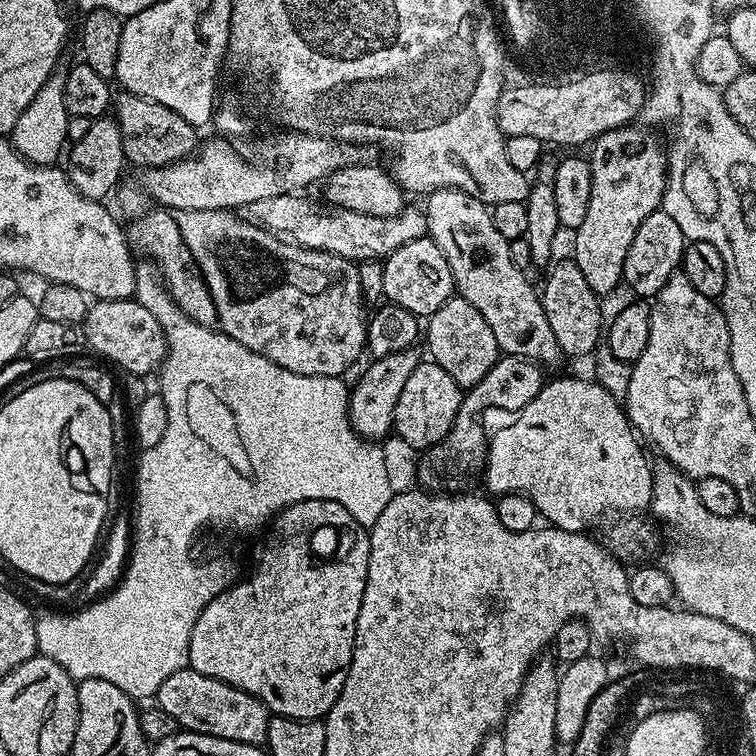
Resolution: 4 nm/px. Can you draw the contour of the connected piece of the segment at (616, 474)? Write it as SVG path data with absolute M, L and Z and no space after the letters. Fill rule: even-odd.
M576 376L549 379L539 394L509 420L512 420L509 424L492 432L488 441L489 493L529 496L537 513L543 519L545 516L551 527L567 532L587 533L588 527L607 512L636 514L639 508L651 505L652 464L644 457L645 445L629 422L621 401L595 379L579 380Z

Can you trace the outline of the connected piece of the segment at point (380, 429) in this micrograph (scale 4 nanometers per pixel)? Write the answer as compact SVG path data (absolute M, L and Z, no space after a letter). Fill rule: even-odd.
M415 347L398 350L394 354L386 354L373 359L372 365L361 374L350 388L348 398L348 417L357 436L366 440L380 442L393 431L394 410L398 406L398 398L402 398L402 389L410 374L422 363L422 356L416 353Z

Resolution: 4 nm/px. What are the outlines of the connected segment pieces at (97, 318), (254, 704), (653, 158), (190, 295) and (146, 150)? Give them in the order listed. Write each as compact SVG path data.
M135 298L127 300L96 300L89 307L82 327L89 349L93 348L98 355L113 360L118 367L125 368L126 371L133 372L136 376L144 376L147 372L155 373L163 364L164 357L168 355L166 338L158 318L154 318L154 314L150 314L150 310L146 310L146 306L139 304Z
M186 667L178 674L170 674L156 691L155 703L183 731L210 734L214 738L226 738L230 742L263 745L268 739L268 708L246 690L238 690L218 678L198 674L198 670Z
M623 126L621 128L611 128L608 132L601 132L591 145L592 156L590 155L590 163L592 166L592 189L590 190L590 206L586 209L586 218L582 221L582 226L574 229L576 236L576 253L574 259L578 270L582 270L582 274L586 277L586 282L590 286L590 290L594 290L597 296L607 297L607 292L612 292L616 287L621 287L624 279L624 267L626 266L626 254L630 250L630 242L634 242L634 234L638 230L638 226L642 226L642 222L646 222L646 218L650 218L650 214L654 214L664 203L664 191L666 190L666 182L668 181L668 157L665 149L656 148L656 144L652 140L644 140L639 144L638 141L632 140L636 134L632 126Z
M175 210L171 213L172 220L176 223L176 232L184 244L152 244L148 252L158 265L162 273L162 279L172 294L172 301L181 312L189 316L191 320L200 320L200 276L204 279L204 288L212 299L212 308L220 319L219 331L225 332L230 338L242 342L250 350L262 354L262 358L270 358L278 366L290 370L294 374L306 374L307 376L338 376L343 377L344 371L359 358L365 355L368 343L368 321L366 319L366 301L360 291L360 268L353 261L347 260L345 256L335 256L329 252L319 252L316 248L301 248L299 244L291 243L273 232L267 232L265 228L259 227L247 219L239 220L237 213L232 210Z
M121 91L115 97L114 119L124 139L124 155L129 165L140 164L141 169L165 168L197 151L198 132L186 118L174 114L174 110L166 110L166 106L158 106L158 102L135 96L133 92Z

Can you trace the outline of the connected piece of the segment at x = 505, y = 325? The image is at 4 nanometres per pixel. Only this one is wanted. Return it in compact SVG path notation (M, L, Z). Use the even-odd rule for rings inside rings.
M438 188L434 192L427 193L425 204L422 204L422 211L428 218L427 235L446 254L446 262L450 266L450 274L456 283L455 291L494 330L494 339L498 341L501 353L506 356L521 356L541 366L556 368L560 360L565 359L564 351L558 346L558 338L554 338L554 330L550 330L550 322L546 322L546 310L543 299L532 289L532 284L527 280L525 269L519 268L511 256L509 240L502 238L494 227L491 207L483 204L478 198L466 194L457 188Z

